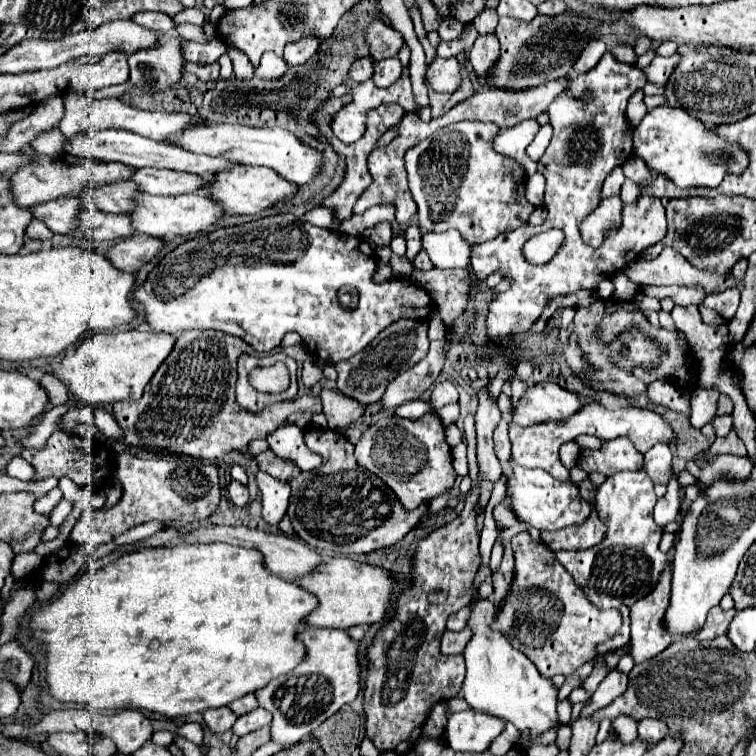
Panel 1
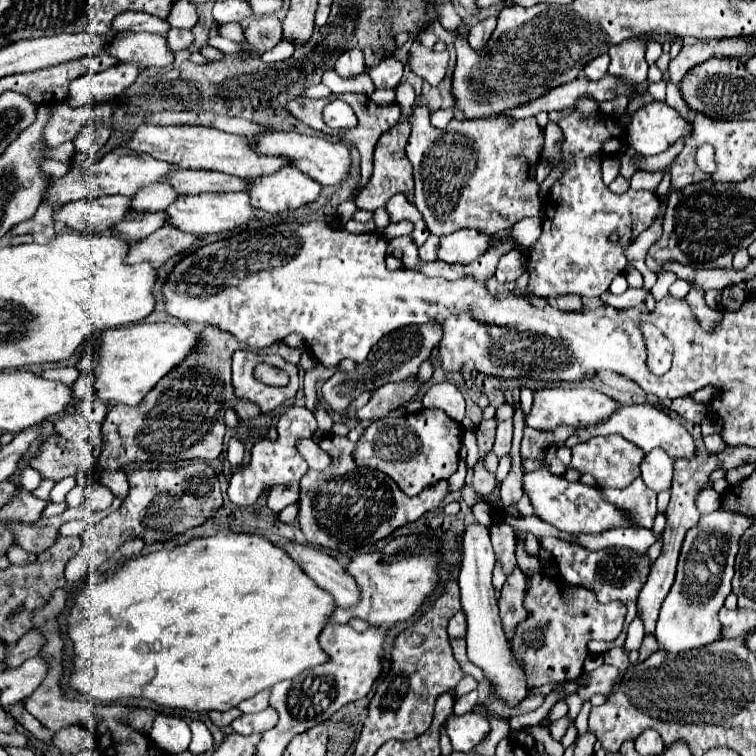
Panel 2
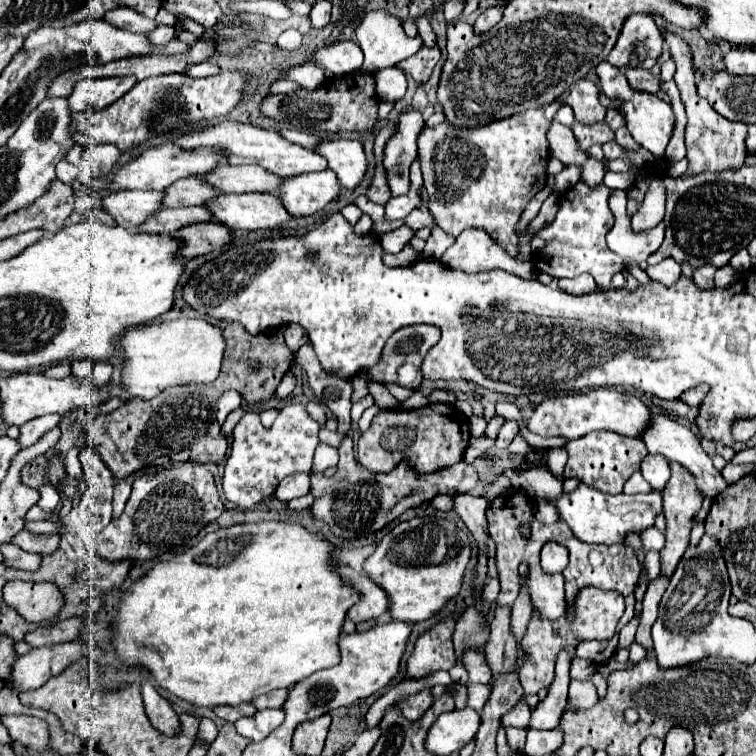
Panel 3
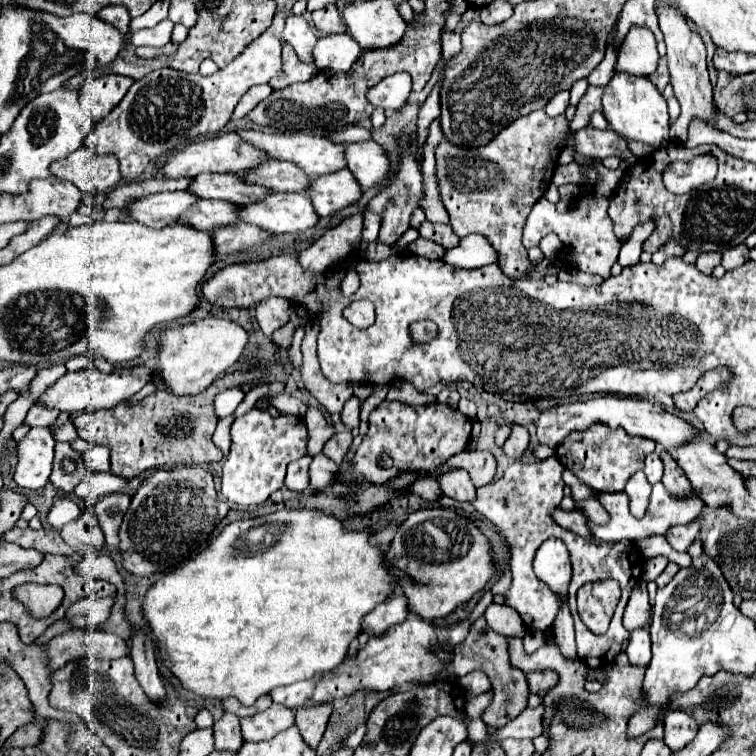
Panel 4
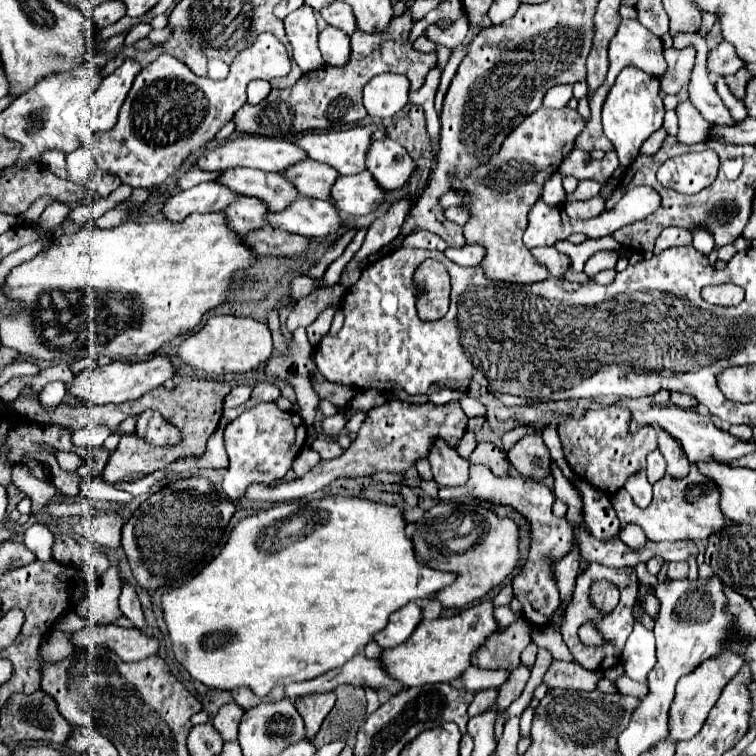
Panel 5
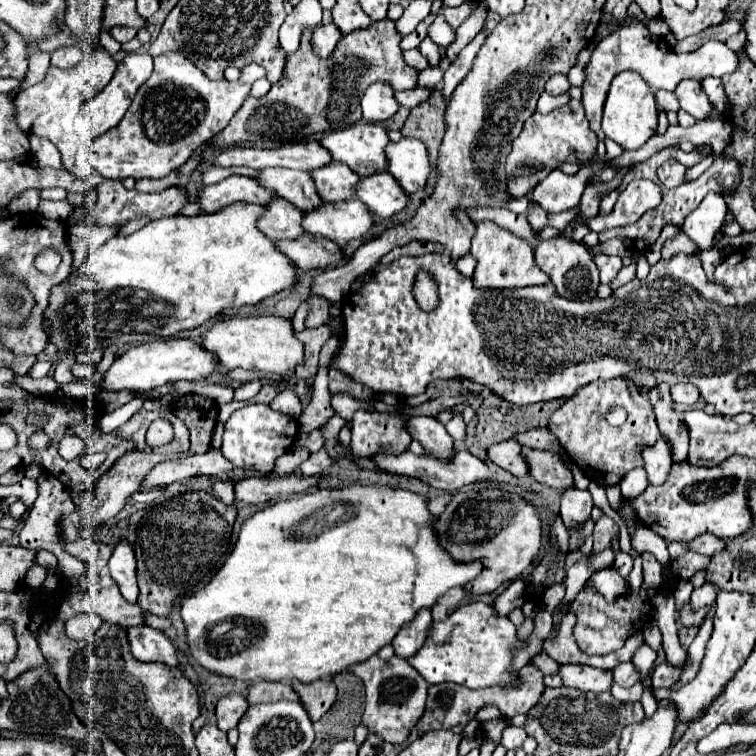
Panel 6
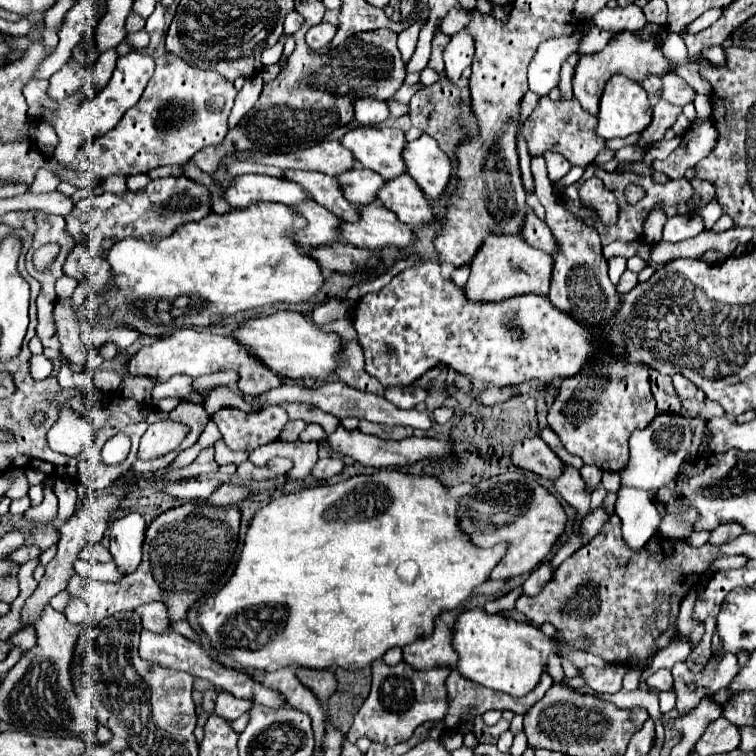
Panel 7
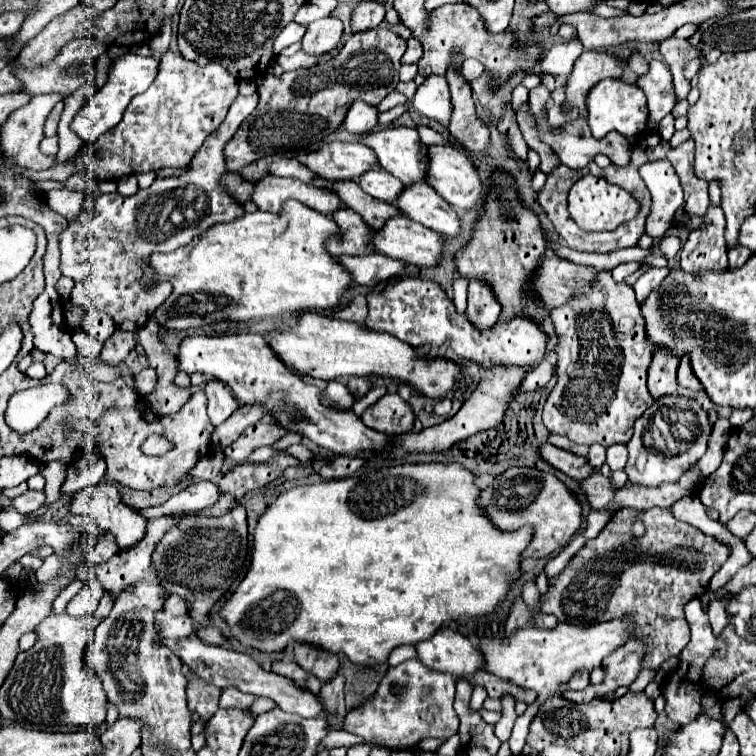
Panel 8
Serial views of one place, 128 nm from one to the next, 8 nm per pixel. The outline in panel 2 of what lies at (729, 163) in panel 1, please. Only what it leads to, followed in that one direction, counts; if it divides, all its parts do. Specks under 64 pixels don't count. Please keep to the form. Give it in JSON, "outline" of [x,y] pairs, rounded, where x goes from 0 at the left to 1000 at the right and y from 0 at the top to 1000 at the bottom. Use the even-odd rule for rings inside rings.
{"outline":[[[860,135],[839,148],[836,161],[828,169],[828,188],[849,206],[878,201],[899,180],[913,177],[899,151],[881,135]],[[929,193],[926,201],[921,204],[921,212],[931,228],[944,228],[947,220],[944,220],[944,196],[942,193]]]}

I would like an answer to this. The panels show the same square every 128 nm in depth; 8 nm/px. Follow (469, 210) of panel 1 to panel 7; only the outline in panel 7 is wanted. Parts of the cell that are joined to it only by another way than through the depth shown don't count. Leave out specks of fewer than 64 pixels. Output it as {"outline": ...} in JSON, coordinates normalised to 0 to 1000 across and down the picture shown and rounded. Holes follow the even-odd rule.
{"outline":[[[714,127],[706,148],[690,167],[690,177],[698,188],[698,198],[704,206],[720,204],[722,198],[743,204],[757,220],[778,220],[786,214],[788,204],[802,198],[802,185],[794,185],[786,175],[788,153],[770,146],[765,132],[754,135],[733,135],[725,127]],[[648,312],[638,323],[635,333],[630,336],[630,341],[624,344],[622,352],[624,352],[624,360],[622,360],[622,368],[619,368],[619,376],[616,376],[616,394],[622,399],[664,399],[664,397],[672,397],[672,394],[680,394],[680,392],[690,392],[690,389],[725,392],[733,347],[730,347],[730,339],[704,328],[688,312]]]}

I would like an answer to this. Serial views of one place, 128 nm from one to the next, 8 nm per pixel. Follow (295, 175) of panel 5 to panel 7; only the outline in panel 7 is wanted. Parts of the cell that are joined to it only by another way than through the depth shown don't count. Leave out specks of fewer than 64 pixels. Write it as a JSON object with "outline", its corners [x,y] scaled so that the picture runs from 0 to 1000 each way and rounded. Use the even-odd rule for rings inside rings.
{"outline":[[[466,222],[463,228],[455,228],[447,233],[455,257],[468,270],[492,270],[500,262],[503,249],[511,243],[505,233],[487,222]]]}

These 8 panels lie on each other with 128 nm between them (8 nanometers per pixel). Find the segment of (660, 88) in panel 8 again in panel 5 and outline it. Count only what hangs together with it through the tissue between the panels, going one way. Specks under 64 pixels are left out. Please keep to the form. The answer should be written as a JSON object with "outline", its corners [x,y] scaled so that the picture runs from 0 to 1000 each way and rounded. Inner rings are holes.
{"outline":[[[899,44],[890,50],[890,61],[897,65],[905,63],[905,54],[921,63],[921,78],[915,103],[910,111],[910,132],[915,140],[929,151],[931,159],[942,164],[971,164],[974,159],[966,153],[960,140],[955,138],[952,127],[944,119],[942,103],[937,103],[934,95],[934,78],[938,69],[933,50],[915,44]]]}

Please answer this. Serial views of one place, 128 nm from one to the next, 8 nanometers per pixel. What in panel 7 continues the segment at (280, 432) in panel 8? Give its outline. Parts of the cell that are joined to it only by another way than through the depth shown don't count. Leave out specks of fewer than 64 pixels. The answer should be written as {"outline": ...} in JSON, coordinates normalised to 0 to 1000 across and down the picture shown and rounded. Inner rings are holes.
{"outline":[[[384,556],[384,558],[376,563],[376,569],[370,571],[368,582],[373,582],[373,585],[394,582],[394,574],[402,569],[402,563],[405,563],[405,558],[402,558],[402,556]]]}

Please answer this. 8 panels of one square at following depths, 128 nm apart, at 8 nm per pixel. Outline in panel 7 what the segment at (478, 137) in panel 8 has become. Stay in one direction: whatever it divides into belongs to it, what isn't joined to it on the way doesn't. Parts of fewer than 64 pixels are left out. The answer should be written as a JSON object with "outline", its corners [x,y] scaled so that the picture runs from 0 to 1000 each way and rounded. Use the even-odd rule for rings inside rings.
{"outline":[[[606,42],[598,48],[593,61],[587,63],[587,85],[590,85],[590,106],[606,108],[608,95],[624,85],[627,53],[619,42]]]}

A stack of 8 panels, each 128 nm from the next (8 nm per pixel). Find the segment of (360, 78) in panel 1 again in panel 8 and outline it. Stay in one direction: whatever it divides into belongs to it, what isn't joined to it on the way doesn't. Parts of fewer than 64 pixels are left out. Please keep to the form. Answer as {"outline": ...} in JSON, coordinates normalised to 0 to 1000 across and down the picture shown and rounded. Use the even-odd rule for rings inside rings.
{"outline":[[[442,21],[423,24],[407,32],[405,45],[399,50],[399,69],[410,74],[431,74],[450,61],[452,48],[455,48],[455,32],[447,24]]]}

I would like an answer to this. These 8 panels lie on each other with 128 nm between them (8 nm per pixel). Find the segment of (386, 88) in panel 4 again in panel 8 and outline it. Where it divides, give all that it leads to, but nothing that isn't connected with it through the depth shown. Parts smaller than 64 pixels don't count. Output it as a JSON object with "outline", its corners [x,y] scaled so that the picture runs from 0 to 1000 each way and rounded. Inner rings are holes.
{"outline":[[[474,132],[460,146],[452,167],[458,169],[458,175],[463,175],[468,180],[479,180],[479,177],[487,177],[497,167],[497,156],[500,156],[497,140],[487,140]]]}

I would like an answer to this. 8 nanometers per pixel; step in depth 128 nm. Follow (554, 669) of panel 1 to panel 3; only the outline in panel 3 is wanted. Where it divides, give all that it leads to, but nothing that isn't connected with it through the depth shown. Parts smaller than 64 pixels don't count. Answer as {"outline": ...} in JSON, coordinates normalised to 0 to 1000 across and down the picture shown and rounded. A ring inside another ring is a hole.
{"outline":[[[775,775],[766,782],[762,788],[762,817],[759,823],[751,823],[746,815],[738,817],[735,823],[730,820],[712,820],[704,815],[698,825],[698,836],[690,844],[690,857],[696,860],[696,873],[693,881],[688,884],[688,905],[693,910],[696,921],[712,918],[712,913],[725,910],[733,899],[734,876],[742,860],[754,862],[757,872],[762,869],[762,853],[767,847],[806,847],[812,841],[815,823],[820,820],[825,810],[825,791],[815,780],[796,780],[788,775]]]}

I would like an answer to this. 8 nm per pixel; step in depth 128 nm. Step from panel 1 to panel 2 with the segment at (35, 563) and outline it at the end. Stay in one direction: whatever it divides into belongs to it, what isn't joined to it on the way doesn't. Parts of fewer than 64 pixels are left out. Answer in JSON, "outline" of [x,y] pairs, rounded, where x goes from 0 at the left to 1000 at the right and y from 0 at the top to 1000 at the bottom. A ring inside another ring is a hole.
{"outline":[[[16,720],[16,722],[11,725],[8,735],[11,735],[13,746],[40,746],[42,741],[48,741],[48,735],[45,735],[45,733],[32,730],[32,728],[29,728],[24,720]]]}

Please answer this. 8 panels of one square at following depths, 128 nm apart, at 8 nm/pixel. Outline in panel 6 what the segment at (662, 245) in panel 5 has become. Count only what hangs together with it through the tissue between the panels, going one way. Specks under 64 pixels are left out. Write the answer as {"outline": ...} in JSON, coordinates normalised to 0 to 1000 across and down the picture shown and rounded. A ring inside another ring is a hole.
{"outline":[[[899,310],[899,312],[894,312],[878,323],[876,344],[886,344],[894,336],[921,336],[921,333],[926,333],[926,331],[921,328],[918,317],[910,315],[907,310]]]}

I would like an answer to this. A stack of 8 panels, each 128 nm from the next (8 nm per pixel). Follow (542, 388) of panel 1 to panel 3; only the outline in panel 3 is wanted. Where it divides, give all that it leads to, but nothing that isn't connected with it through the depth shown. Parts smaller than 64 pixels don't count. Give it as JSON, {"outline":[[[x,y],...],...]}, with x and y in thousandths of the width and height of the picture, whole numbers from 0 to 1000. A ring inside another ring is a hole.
{"outline":[[[791,513],[778,521],[759,521],[743,526],[720,529],[706,540],[704,553],[698,556],[698,569],[712,577],[741,577],[741,579],[767,579],[786,569],[810,569],[825,577],[847,579],[862,561],[862,542],[836,521],[823,521],[807,513]]]}

